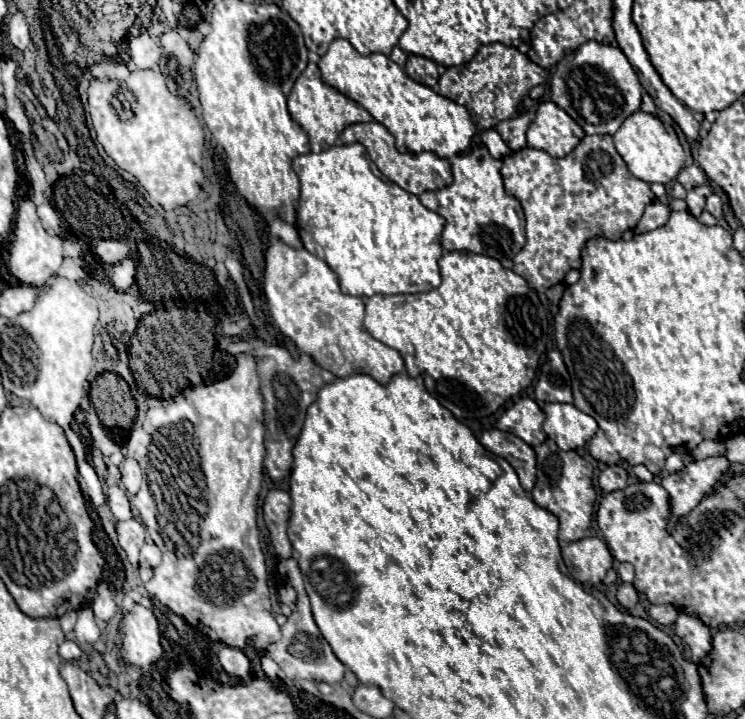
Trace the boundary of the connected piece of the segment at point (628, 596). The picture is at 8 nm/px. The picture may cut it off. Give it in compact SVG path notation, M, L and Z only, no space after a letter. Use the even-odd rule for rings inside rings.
M621 582L621 584L617 586L617 600L619 600L619 604L623 604L625 608L633 608L633 606L637 604L637 600L639 600L635 586L633 586L633 584L627 584L627 582Z

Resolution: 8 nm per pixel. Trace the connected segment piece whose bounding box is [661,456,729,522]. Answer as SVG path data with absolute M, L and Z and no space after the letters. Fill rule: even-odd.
M713 456L705 460L693 460L675 474L665 474L661 484L671 496L671 522L677 522L681 516L689 514L727 472L729 460L725 456Z

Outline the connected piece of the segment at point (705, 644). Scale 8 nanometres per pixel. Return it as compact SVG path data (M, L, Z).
M685 612L675 622L675 634L691 648L691 660L699 664L711 650L711 630L699 620Z

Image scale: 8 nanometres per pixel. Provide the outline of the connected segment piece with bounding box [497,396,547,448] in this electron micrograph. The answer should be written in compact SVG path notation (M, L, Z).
M519 398L499 420L497 428L513 432L515 436L523 438L529 446L537 446L547 440L547 434L543 432L543 410L535 404L531 398Z

